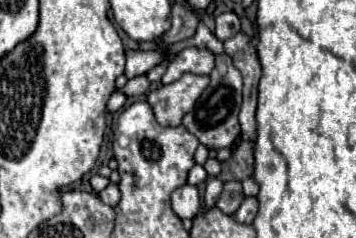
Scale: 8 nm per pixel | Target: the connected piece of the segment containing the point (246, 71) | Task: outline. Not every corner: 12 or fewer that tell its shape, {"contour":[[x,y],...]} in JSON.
{"contour":[[245,32],[225,40],[243,74],[241,134],[255,138],[261,80],[257,48]]}

